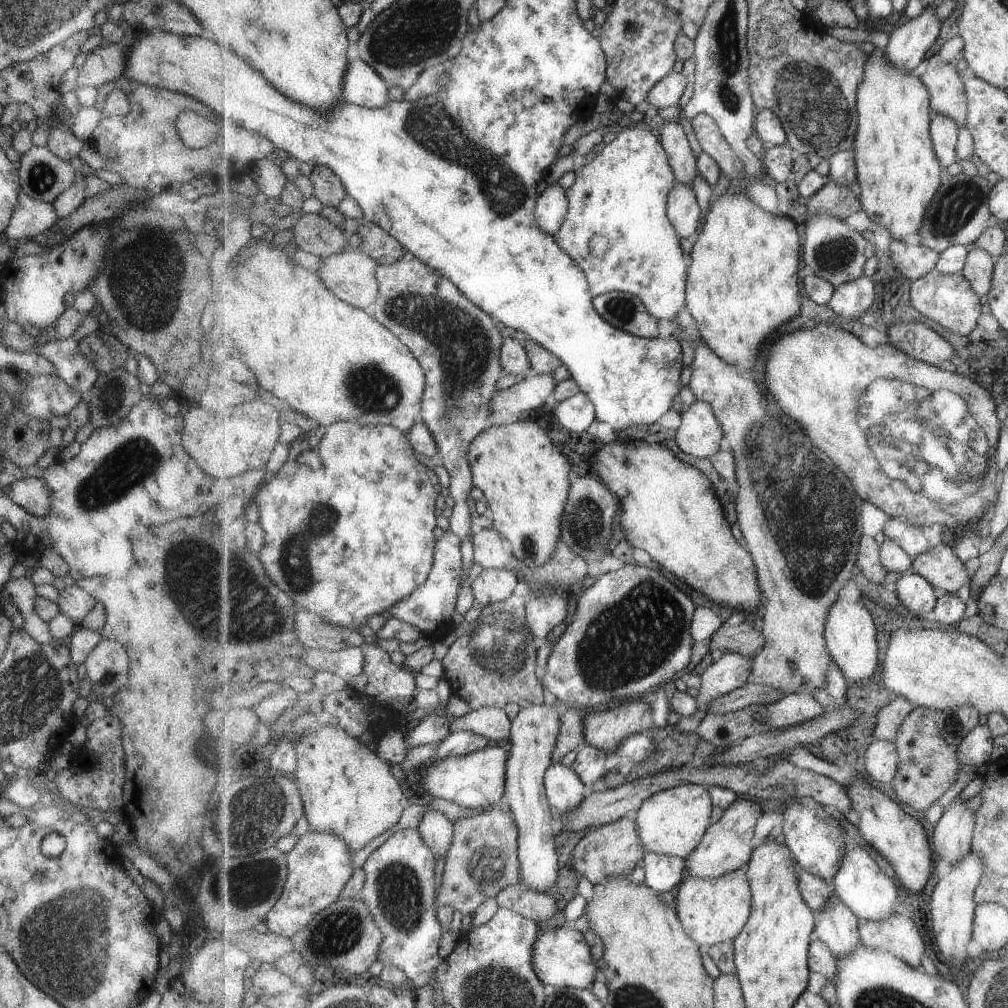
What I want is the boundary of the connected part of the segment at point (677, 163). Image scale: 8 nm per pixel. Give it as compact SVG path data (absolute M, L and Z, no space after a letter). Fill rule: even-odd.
M655 121L655 124L660 133L661 144L668 151L677 182L693 186L695 178L700 174L698 157L695 157L685 130L678 122Z

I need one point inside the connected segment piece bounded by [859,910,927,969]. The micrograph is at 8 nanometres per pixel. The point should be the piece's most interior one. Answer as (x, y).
(898, 935)

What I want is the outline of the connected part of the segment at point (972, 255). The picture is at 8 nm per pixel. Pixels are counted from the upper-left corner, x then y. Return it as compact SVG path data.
M976 248L968 254L961 274L969 279L973 290L976 290L980 296L985 296L992 289L993 275L998 258L983 249Z

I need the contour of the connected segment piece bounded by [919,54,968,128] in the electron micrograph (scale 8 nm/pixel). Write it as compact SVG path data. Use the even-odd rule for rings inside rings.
M934 54L927 58L919 75L928 86L932 108L955 119L961 128L967 127L967 92L955 65Z

